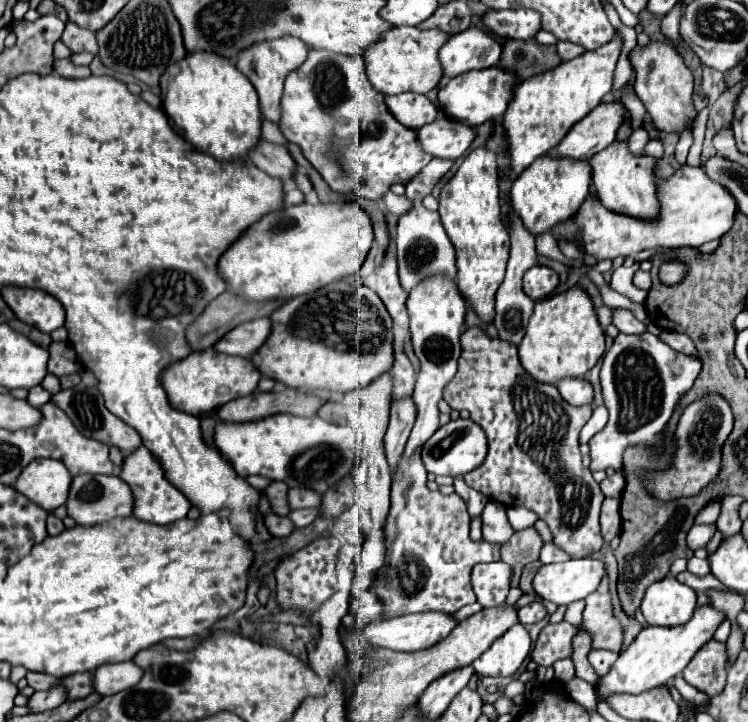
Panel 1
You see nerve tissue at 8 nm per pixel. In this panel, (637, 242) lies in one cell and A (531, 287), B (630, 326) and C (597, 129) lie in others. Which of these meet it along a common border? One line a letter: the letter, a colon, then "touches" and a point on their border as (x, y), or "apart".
A: apart
B: apart
C: apart

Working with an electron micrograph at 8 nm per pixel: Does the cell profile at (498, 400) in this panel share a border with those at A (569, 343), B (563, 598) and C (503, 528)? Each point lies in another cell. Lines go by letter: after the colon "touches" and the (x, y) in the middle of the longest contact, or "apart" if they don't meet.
A: touches (527, 371)
B: touches (580, 558)
C: touches (498, 501)

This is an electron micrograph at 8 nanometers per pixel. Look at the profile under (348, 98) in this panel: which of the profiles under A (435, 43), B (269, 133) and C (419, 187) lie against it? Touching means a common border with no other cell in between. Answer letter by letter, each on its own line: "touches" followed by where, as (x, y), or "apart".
A: touches (368, 78)
B: touches (282, 133)
C: touches (419, 171)

